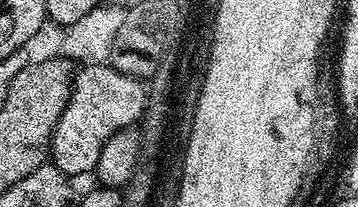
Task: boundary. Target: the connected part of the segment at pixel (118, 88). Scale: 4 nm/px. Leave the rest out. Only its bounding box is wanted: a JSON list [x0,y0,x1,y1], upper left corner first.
[50,62,146,178]

